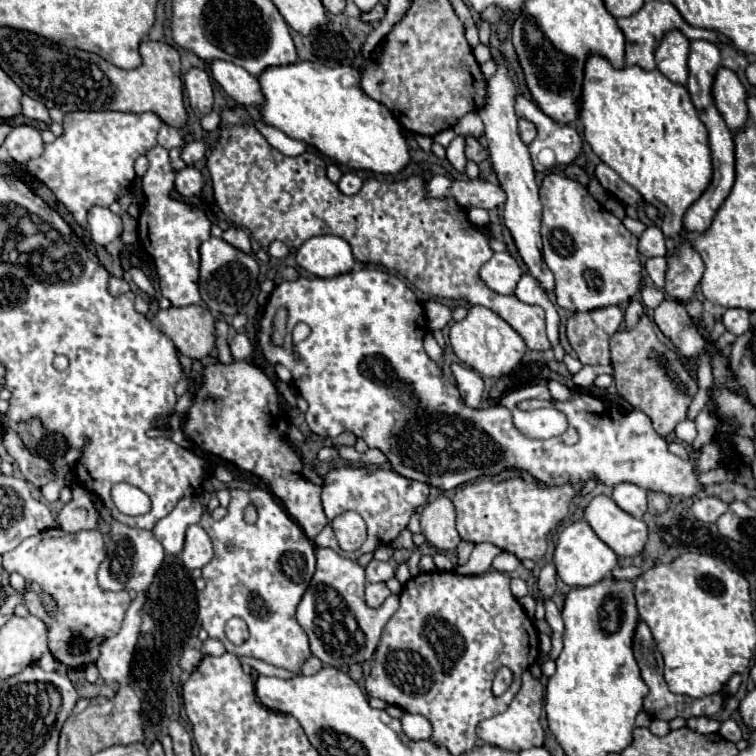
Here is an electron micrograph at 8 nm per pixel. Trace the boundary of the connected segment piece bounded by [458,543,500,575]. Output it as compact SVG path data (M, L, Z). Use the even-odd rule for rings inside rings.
M480 543L480 545L474 547L468 563L462 565L462 567L458 567L458 573L462 573L462 575L482 575L482 573L486 573L490 569L492 559L498 553L500 553L500 549L496 545L492 545L492 543Z

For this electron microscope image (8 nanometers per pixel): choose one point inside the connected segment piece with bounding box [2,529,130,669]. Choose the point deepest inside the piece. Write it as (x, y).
(65, 565)

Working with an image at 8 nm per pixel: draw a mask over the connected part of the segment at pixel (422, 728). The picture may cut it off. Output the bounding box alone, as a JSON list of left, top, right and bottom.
[400,713,432,741]

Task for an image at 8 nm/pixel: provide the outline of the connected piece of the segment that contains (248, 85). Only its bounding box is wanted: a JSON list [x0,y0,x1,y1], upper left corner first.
[210,59,262,107]

